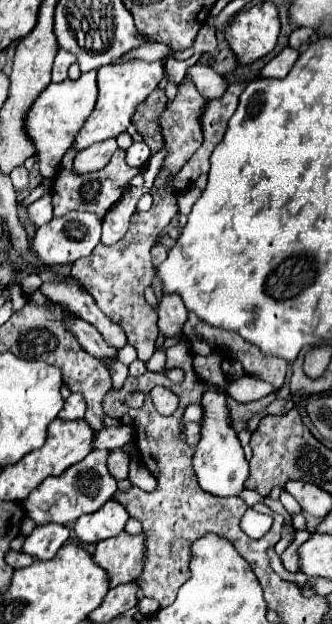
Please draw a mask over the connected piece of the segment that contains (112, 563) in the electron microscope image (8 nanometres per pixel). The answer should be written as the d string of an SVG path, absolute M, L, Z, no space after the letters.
M119 533L111 539L99 541L95 549L95 561L111 575L111 587L137 579L147 563L147 537L145 533L129 535Z

